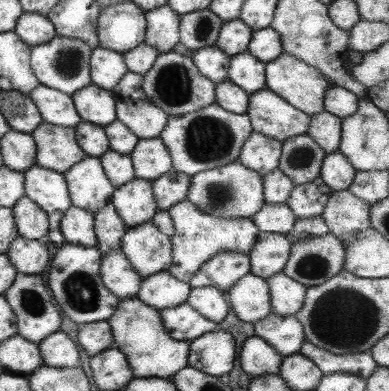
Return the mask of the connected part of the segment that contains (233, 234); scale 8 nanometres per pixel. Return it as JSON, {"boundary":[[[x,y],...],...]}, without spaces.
{"boundary":[[[185,199],[172,205],[167,213],[173,223],[174,233],[170,236],[172,262],[167,269],[175,279],[189,283],[199,266],[219,252],[236,251],[248,254],[255,244],[258,233],[251,218],[218,218],[201,212],[189,200]]]}

